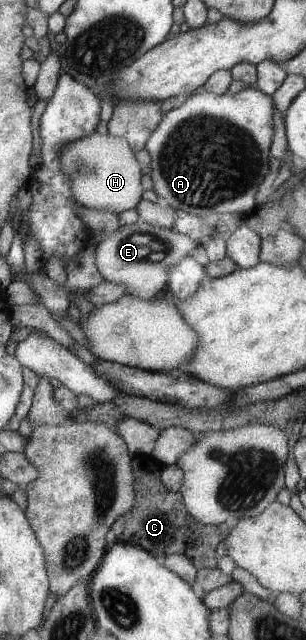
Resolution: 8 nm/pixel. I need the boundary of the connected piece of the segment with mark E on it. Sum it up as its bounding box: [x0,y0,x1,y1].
[95,220,196,302]

